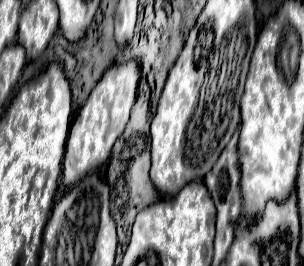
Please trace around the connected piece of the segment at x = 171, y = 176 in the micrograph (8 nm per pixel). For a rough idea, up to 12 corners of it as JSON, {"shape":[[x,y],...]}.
{"shape":[[190,30],[152,118],[150,180],[164,196],[184,182],[184,134],[204,78]]}

